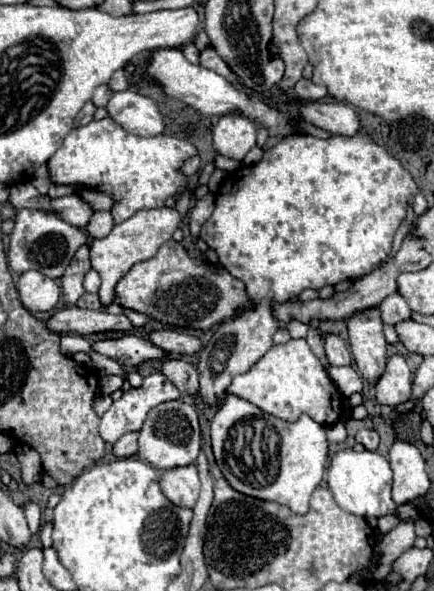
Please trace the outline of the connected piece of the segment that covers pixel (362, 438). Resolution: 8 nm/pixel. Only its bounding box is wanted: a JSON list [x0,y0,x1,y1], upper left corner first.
[355,430,379,450]

